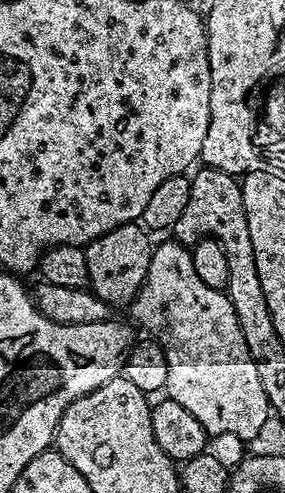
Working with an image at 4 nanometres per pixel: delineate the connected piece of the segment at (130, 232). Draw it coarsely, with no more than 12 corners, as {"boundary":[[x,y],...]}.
{"boundary":[[139,223],[84,248],[87,287],[106,306],[131,305],[154,247]]}

